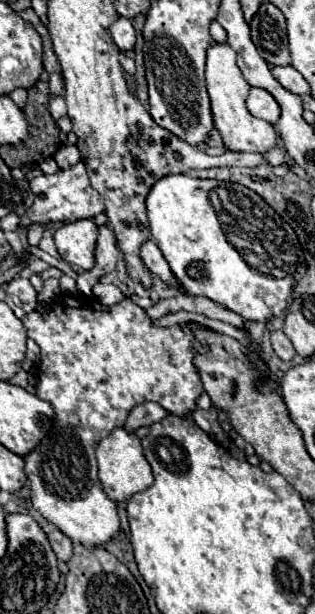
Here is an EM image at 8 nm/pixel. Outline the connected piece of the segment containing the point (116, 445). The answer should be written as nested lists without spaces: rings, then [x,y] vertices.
[[[115,429],[109,437],[101,439],[97,445],[97,463],[99,463],[99,481],[103,485],[105,495],[115,501],[127,501],[131,495],[151,487],[153,473],[149,463],[143,457],[141,441],[135,437],[135,433],[127,433],[125,429]]]

